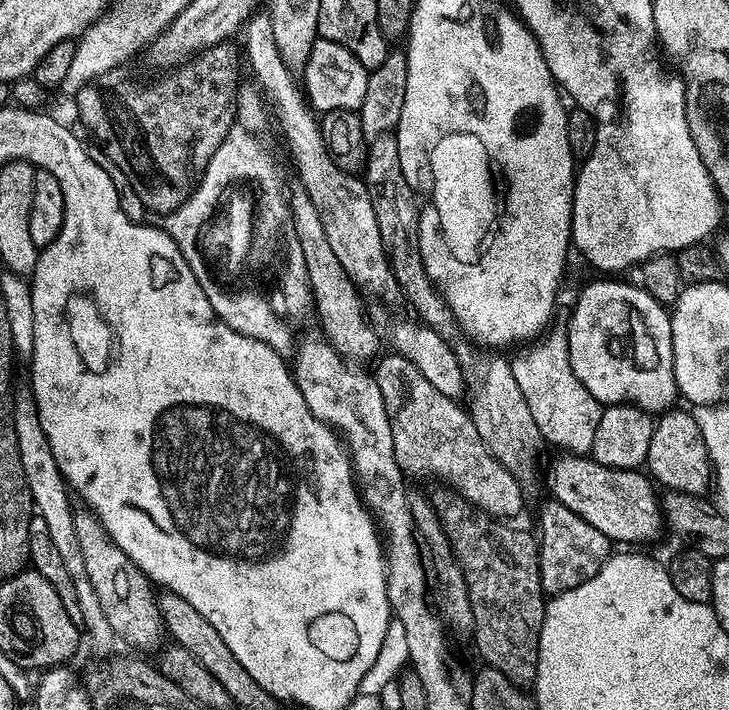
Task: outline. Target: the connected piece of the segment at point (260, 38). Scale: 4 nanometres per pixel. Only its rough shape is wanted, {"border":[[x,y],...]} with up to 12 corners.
{"border":[[268,14],[244,48],[342,269],[394,281],[363,179],[327,152],[321,121]]}

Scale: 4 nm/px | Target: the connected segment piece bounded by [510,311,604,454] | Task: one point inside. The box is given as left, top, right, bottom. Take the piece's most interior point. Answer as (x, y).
(566, 414)

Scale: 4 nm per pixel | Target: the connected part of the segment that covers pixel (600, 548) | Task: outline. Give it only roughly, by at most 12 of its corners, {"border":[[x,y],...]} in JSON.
{"border":[[548,498],[540,581],[551,598],[594,578],[614,544]]}

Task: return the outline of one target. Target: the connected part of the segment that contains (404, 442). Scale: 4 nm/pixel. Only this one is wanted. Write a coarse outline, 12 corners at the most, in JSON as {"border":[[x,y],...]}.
{"border":[[401,356],[375,361],[394,454],[493,518],[524,504],[472,417]]}

